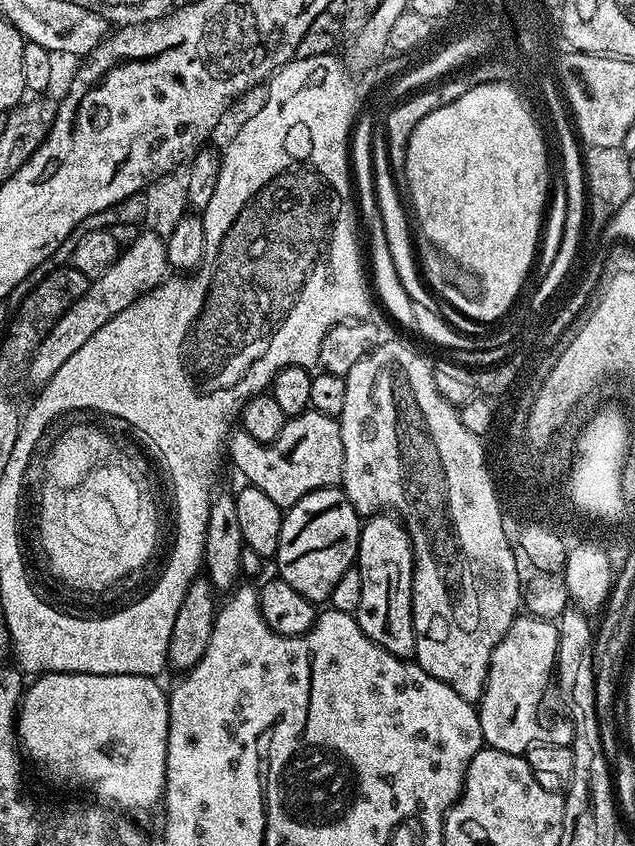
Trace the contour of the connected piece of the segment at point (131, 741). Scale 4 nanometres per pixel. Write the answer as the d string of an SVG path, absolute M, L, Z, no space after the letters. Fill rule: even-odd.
M46 672L35 677L36 680L32 685L23 689L20 702L18 705L18 719L16 721L16 735L18 737L18 744L21 749L36 764L44 764L44 768L57 780L60 784L73 784L76 788L89 788L94 795L97 796L101 805L107 806L113 810L119 810L124 814L136 814L132 812L148 812L152 807L159 805L164 799L164 783L166 782L166 750L168 749L168 696L166 692L156 685L157 681L150 676L135 676L134 674L82 674L81 672Z

